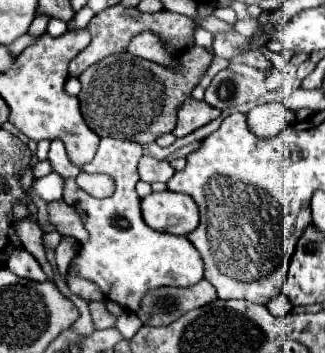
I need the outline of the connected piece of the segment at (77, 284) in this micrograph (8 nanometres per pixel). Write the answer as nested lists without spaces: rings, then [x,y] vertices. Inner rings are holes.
[[[68,272],[68,288],[70,288],[72,294],[76,294],[82,300],[88,300],[88,302],[104,302],[106,300],[104,294],[94,282],[76,278],[72,272]]]

